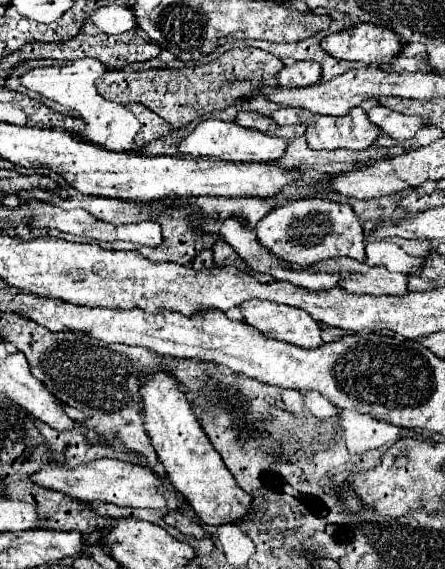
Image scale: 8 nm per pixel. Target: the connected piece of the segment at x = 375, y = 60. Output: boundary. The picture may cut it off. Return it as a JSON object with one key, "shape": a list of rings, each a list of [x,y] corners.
{"shape":[[[356,24],[354,28],[330,34],[322,42],[330,56],[340,60],[364,62],[368,66],[390,64],[402,50],[402,38],[384,26]]]}

